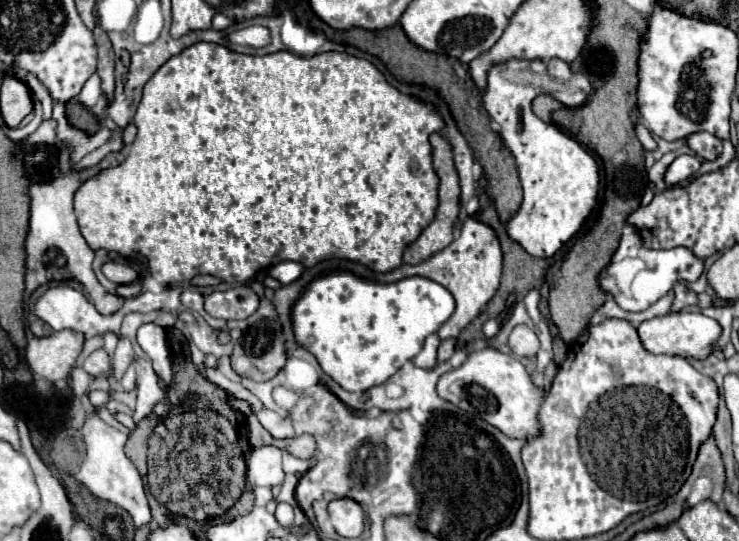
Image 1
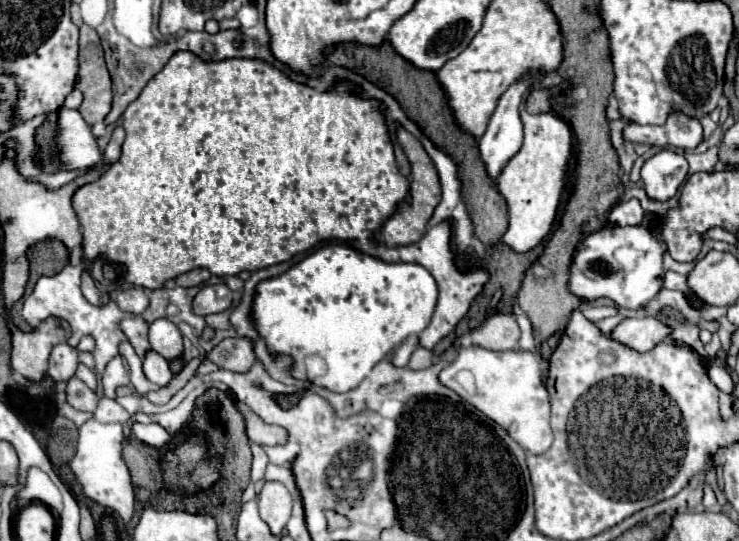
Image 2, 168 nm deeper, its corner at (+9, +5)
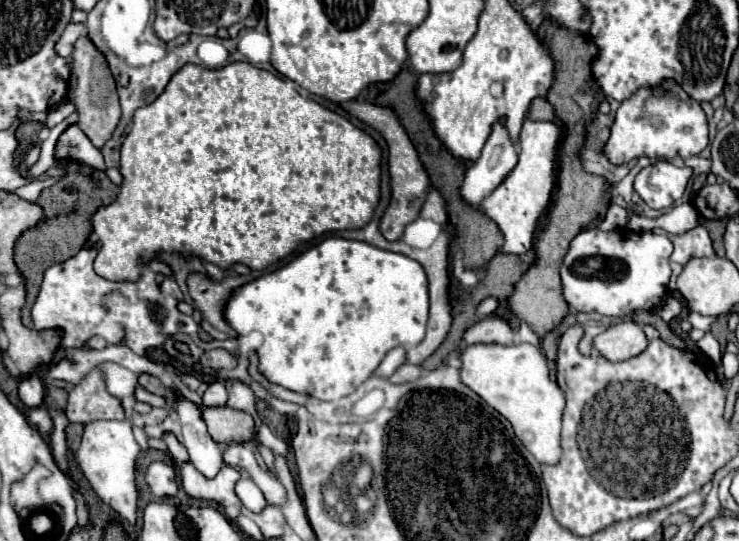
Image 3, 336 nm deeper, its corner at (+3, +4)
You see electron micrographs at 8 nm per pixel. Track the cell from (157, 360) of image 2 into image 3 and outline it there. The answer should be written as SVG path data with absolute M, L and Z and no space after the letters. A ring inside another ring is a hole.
M173 389L173 393L175 393L175 411L183 427L183 445L189 451L191 463L205 477L215 477L223 465L223 457L221 457L219 445L211 439L207 425L203 423L201 405L189 401L177 389Z

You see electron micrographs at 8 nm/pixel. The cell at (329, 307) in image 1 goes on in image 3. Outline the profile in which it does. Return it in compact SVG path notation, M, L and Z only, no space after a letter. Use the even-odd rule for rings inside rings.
M327 237L285 267L243 285L227 303L225 317L239 333L263 333L259 371L273 383L291 391L313 395L321 401L337 401L353 393L369 379L387 351L397 345L417 345L425 337L429 315L429 287L423 267L401 253L383 251L365 241Z

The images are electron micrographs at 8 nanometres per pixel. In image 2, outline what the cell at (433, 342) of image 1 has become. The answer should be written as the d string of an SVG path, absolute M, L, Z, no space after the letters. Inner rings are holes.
M409 336L409 338L393 352L393 358L391 358L393 366L407 366L407 362L409 362L409 358L411 358L411 352L413 352L417 346L419 346L419 340L417 340L415 336Z

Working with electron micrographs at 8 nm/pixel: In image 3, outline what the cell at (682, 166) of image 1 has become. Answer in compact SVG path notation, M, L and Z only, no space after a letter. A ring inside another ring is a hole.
M655 161L639 171L635 177L635 191L651 209L667 209L683 197L691 175L691 167L677 167L671 161Z

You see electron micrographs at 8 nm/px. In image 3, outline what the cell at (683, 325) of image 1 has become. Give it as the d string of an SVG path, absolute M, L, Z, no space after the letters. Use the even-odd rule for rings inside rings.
M621 321L617 325L611 325L605 333L597 335L593 345L609 361L625 361L645 351L649 339L639 323Z

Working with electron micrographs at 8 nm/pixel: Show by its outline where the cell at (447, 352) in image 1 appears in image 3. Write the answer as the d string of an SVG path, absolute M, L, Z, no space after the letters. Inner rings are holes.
M403 363L403 365L389 377L389 381L391 381L391 383L407 383L407 381L415 381L415 379L421 377L421 371L423 371L421 365Z

